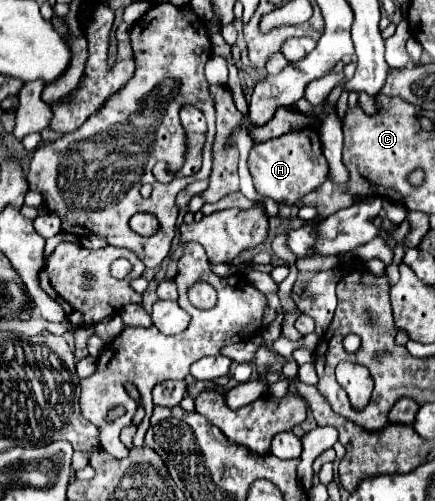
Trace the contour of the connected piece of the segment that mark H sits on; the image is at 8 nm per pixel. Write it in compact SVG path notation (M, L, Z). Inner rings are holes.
M305 128L253 146L249 152L249 172L259 194L283 204L295 204L301 196L327 180L327 160L323 160L319 134L313 128Z

